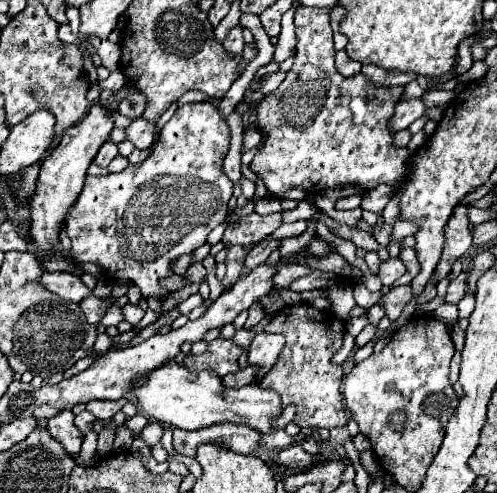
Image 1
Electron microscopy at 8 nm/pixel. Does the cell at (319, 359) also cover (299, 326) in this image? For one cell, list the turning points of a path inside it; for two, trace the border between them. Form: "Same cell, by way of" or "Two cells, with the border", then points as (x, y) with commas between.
Same cell, by way of (311, 342)

